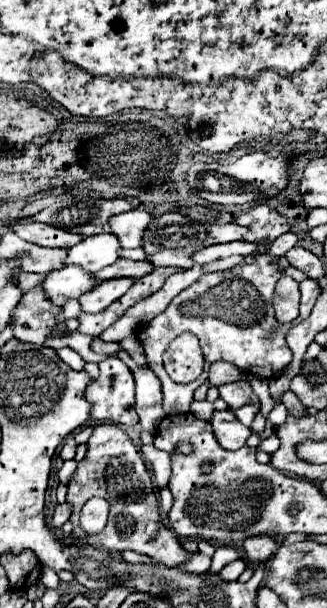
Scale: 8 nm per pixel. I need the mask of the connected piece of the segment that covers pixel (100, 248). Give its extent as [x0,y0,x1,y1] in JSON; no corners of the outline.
[66,233,120,273]

